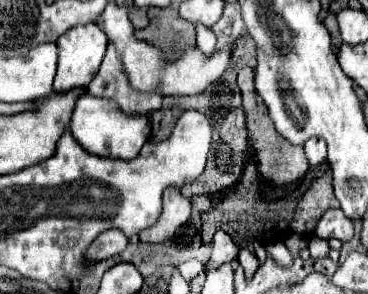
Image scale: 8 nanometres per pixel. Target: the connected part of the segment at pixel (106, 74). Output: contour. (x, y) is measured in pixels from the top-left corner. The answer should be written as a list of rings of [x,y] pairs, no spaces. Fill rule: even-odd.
[[[111,44],[107,46],[107,54],[95,80],[87,86],[87,92],[95,98],[115,102],[125,114],[149,114],[151,110],[161,108],[161,96],[157,96],[157,92],[147,94],[129,88],[125,70],[121,70],[121,60]]]

